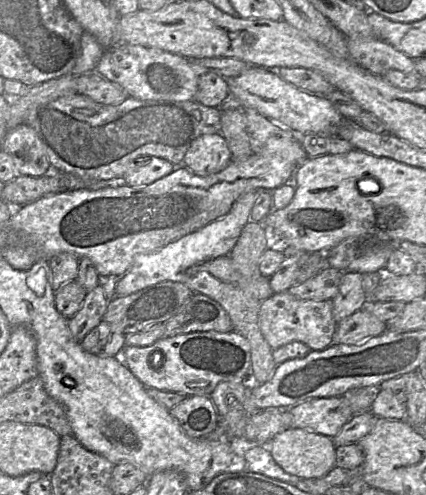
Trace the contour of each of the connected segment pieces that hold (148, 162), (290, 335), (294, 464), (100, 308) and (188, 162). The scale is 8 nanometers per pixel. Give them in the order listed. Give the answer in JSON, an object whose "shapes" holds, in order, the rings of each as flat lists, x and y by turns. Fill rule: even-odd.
{"shapes":[[[140,156,131,162,121,182,130,187,146,186,169,175,174,169,175,165,165,159]],[[288,291,274,293,264,300,258,319,261,333,272,350,292,341,300,341,313,351,323,350,334,342,338,324,333,317,332,300,300,299]],[[299,428,285,429,268,443,277,465,301,479,327,474,335,466,335,447,332,439]],[[101,283,87,292,79,311,68,319,68,328,74,340,81,342,102,321,108,302]],[[220,133,196,138,187,150,182,163,197,175,210,175,223,170,231,161,231,152]]]}

